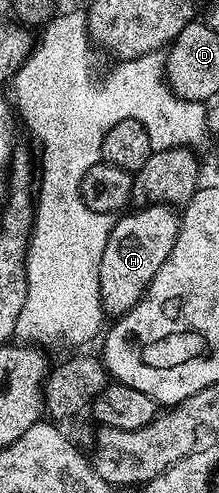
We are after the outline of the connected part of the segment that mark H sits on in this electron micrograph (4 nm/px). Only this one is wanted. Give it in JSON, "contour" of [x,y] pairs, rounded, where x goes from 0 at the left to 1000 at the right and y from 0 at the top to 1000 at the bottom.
{"contour":[[[658,418],[566,432],[543,446],[479,477],[479,511],[461,511],[452,582],[489,641],[584,637],[653,606],[699,560],[717,560],[735,535],[753,535],[772,511],[790,511],[826,442],[772,418]]]}

